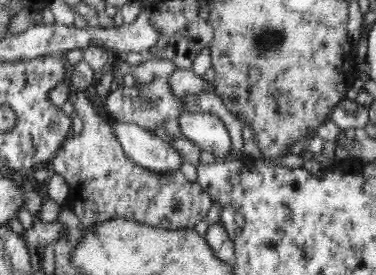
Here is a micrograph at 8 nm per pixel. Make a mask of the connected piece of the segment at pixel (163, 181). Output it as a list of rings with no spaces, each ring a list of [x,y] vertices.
[[[82,59],[74,65],[72,77],[65,81],[70,87],[68,100],[75,108],[78,121],[74,132],[50,162],[55,172],[68,183],[68,207],[90,231],[94,223],[116,218],[168,231],[194,229],[210,210],[210,195],[204,192],[197,181],[190,183],[180,170],[176,173],[164,173],[142,168],[125,155],[112,132],[111,119],[99,115],[84,97],[84,88],[97,77],[88,62]]]

